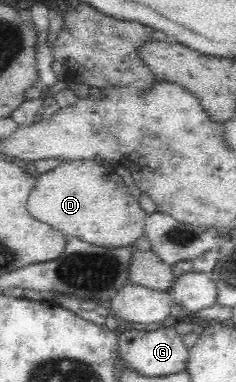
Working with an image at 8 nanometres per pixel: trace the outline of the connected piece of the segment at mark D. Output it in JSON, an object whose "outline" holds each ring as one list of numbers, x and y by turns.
{"outline":[[64,160,45,174,36,177,34,186,26,199,29,215,49,227,61,232,65,237,73,236,81,241,107,248,129,247,144,235,148,214,141,209,137,199,131,196,129,186,117,172,98,160]]}

